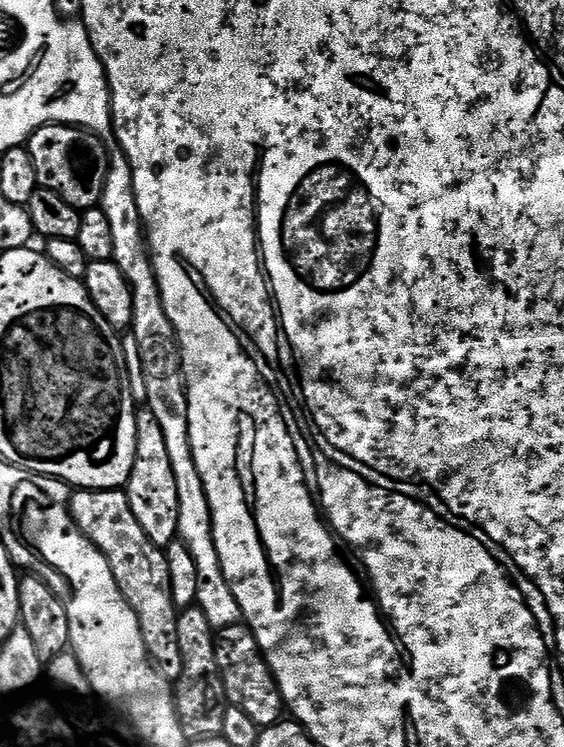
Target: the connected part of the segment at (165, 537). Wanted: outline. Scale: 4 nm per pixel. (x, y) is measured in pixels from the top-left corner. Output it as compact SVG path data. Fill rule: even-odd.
M147 406L141 407L136 414L136 457L126 491L138 526L146 530L150 542L167 549L178 536L178 486L174 486L174 470L170 470L170 453L166 450L162 426L158 426L158 418L154 418Z

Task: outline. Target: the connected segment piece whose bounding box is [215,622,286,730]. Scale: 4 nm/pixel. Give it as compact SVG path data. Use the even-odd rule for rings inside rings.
M244 622L231 624L219 629L215 637L218 670L224 679L229 705L246 710L246 714L250 714L250 718L254 718L254 722L262 730L271 724L279 724L286 712L284 699L280 687L272 677L272 671L268 669L264 651L258 646L256 635L252 633L251 628Z

